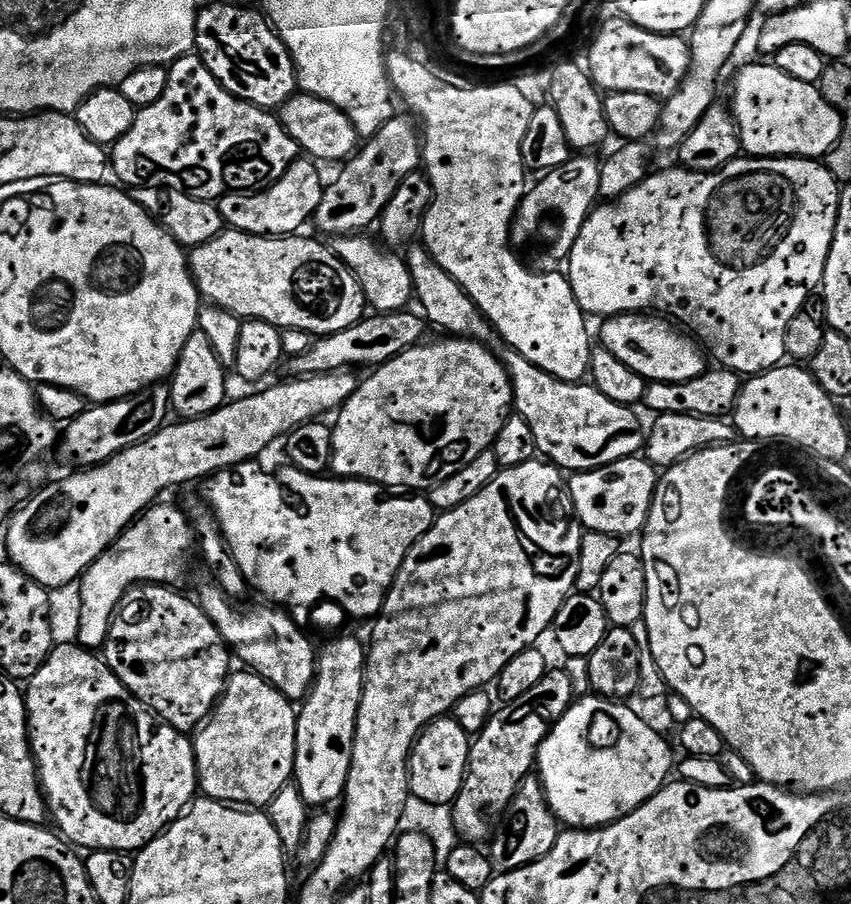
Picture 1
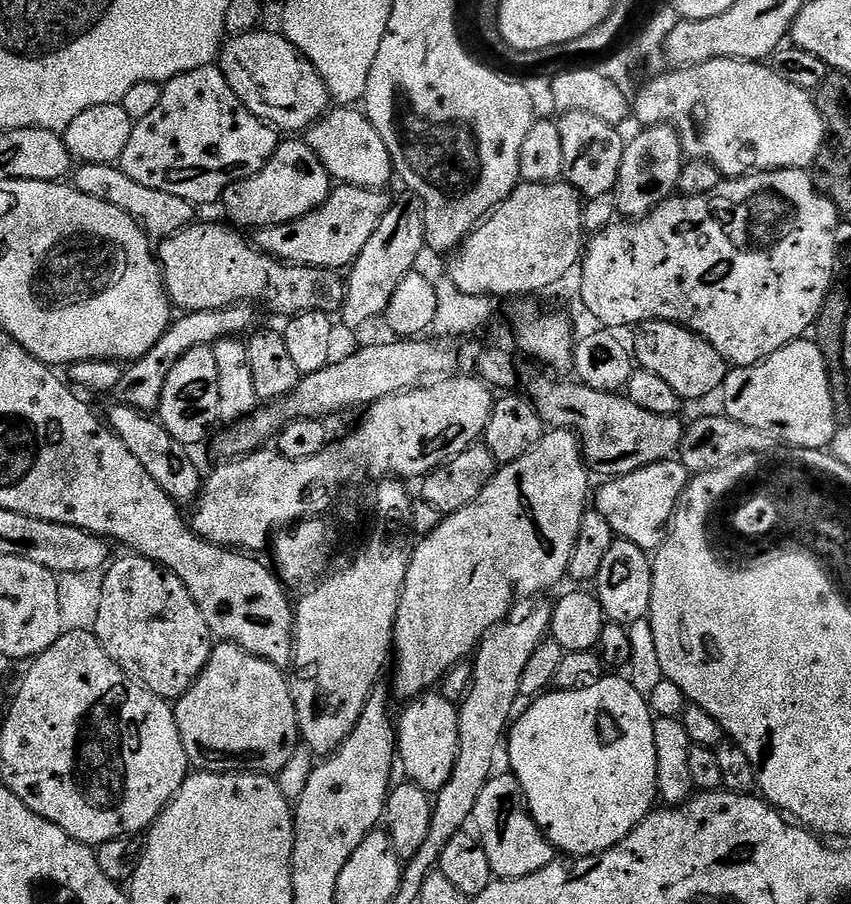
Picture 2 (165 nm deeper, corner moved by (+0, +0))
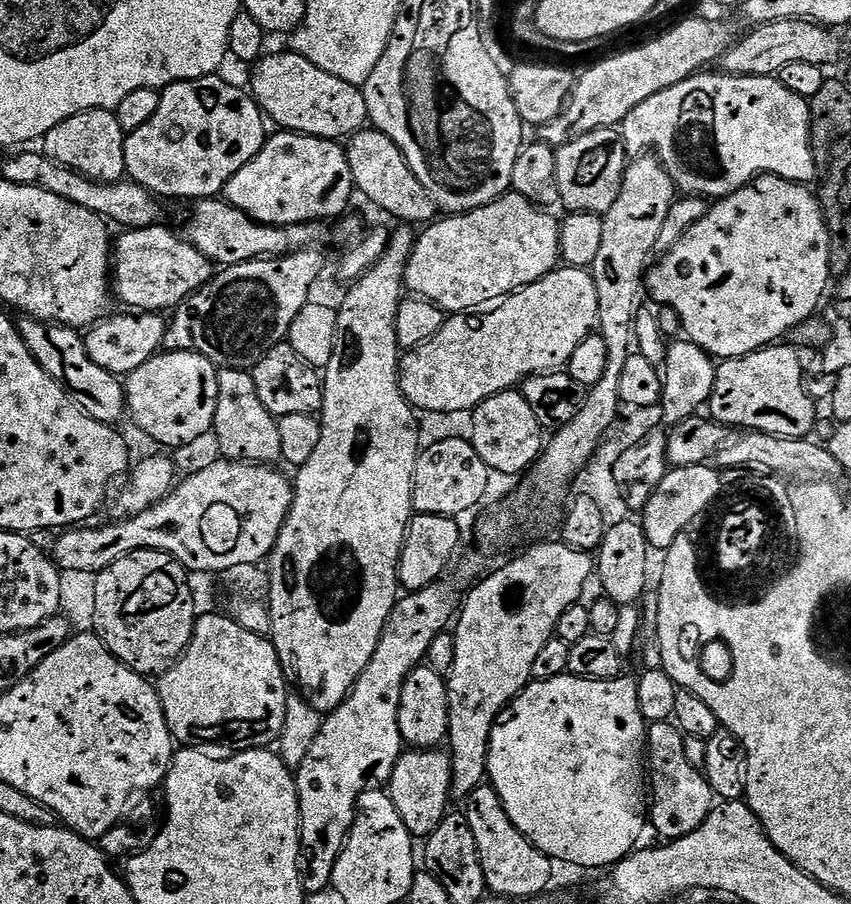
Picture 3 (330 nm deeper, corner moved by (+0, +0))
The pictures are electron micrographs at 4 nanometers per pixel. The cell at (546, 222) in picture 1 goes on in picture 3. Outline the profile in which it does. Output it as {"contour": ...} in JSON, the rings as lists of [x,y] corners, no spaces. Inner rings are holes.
{"contour":[[[509,190],[478,210],[448,214],[429,223],[421,231],[425,232],[415,237],[412,253],[404,265],[407,291],[413,297],[437,304],[445,313],[468,314],[538,282],[543,276],[550,274],[560,260],[560,220],[548,212],[551,211],[531,204],[526,198]]]}

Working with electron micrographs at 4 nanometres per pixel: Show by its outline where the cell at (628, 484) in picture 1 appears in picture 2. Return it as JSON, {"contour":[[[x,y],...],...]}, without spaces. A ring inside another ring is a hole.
{"contour":[[[669,458],[625,476],[607,479],[597,492],[595,489],[594,508],[610,522],[619,539],[634,542],[634,546],[652,554],[664,544],[672,515],[676,513],[676,503],[688,488],[689,479],[686,466],[682,466],[679,459]]]}

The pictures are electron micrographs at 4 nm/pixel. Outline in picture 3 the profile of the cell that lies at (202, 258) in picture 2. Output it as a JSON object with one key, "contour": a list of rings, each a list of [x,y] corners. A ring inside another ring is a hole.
{"contour":[[[157,222],[155,224],[151,224],[148,228],[129,228],[127,230],[121,231],[119,234],[120,241],[117,239],[114,244],[114,292],[120,295],[120,300],[125,304],[125,309],[135,310],[140,314],[164,314],[169,310],[175,310],[180,307],[181,304],[184,303],[185,300],[189,300],[195,292],[197,292],[200,288],[204,288],[207,286],[208,281],[212,279],[214,275],[214,265],[211,260],[206,259],[205,256],[201,252],[199,252],[196,247],[190,243],[188,243],[187,239],[175,236],[174,233],[171,232],[168,228],[163,228],[163,223]]]}

